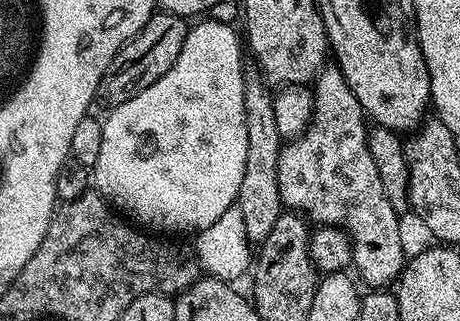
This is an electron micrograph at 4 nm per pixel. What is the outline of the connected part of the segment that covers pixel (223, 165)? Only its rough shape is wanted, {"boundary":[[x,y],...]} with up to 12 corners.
{"boundary":[[190,25],[104,115],[92,185],[146,231],[196,236],[247,165],[243,42]]}

